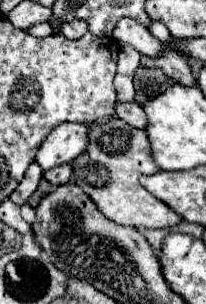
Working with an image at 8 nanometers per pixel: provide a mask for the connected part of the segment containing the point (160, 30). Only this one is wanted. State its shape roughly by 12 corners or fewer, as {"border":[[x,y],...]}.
{"border":[[150,21],[148,29],[164,41],[174,39],[160,21]]}

